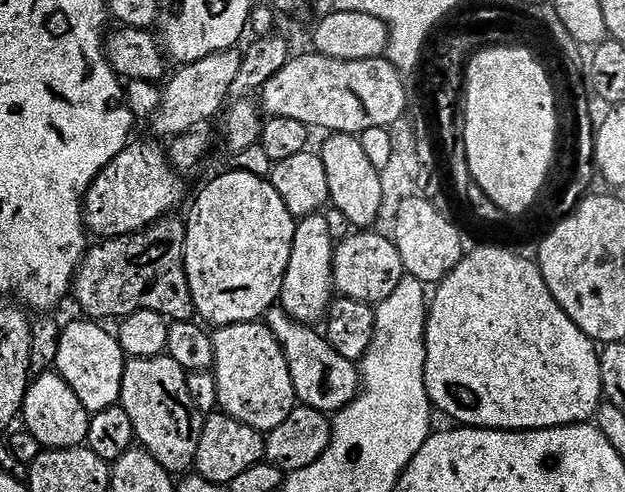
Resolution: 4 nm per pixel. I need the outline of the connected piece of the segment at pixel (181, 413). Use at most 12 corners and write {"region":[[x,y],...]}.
{"region":[[167,354],[124,366],[120,404],[170,474],[193,467],[202,416]]}

